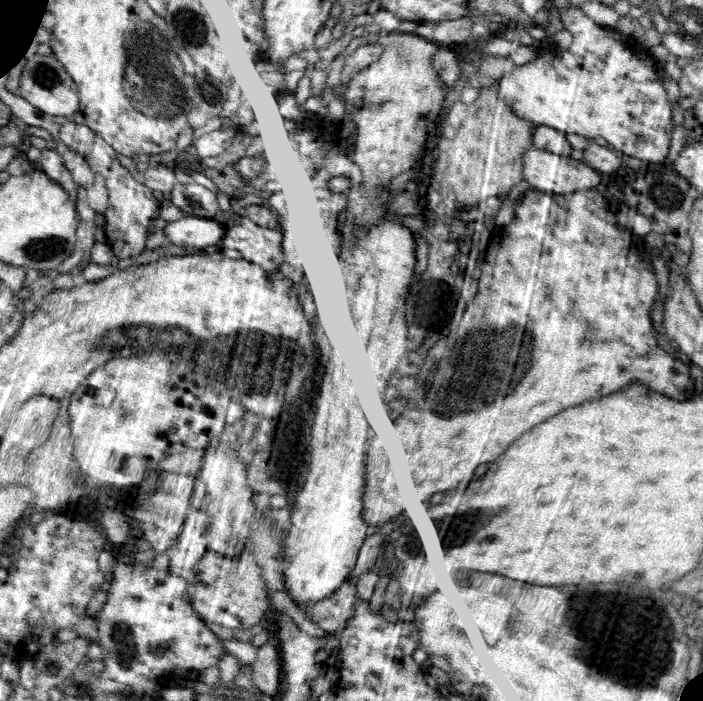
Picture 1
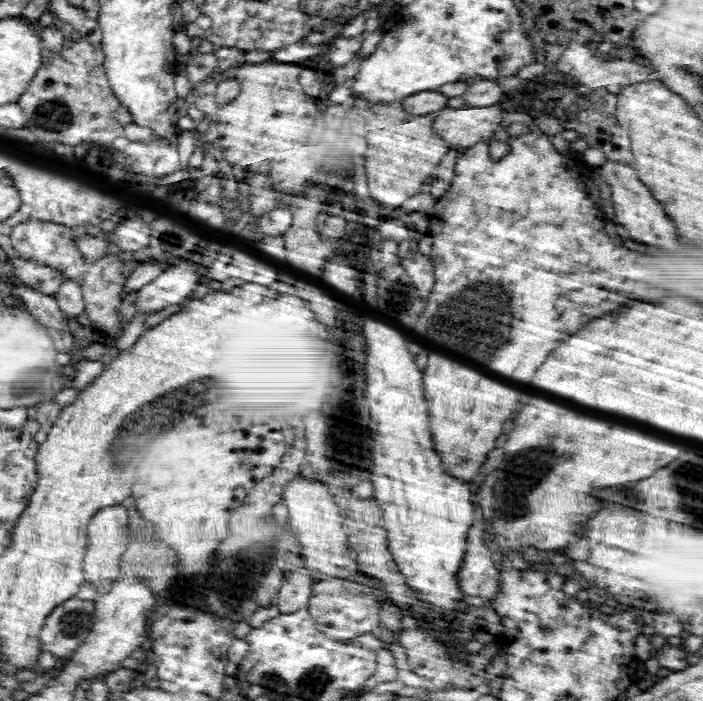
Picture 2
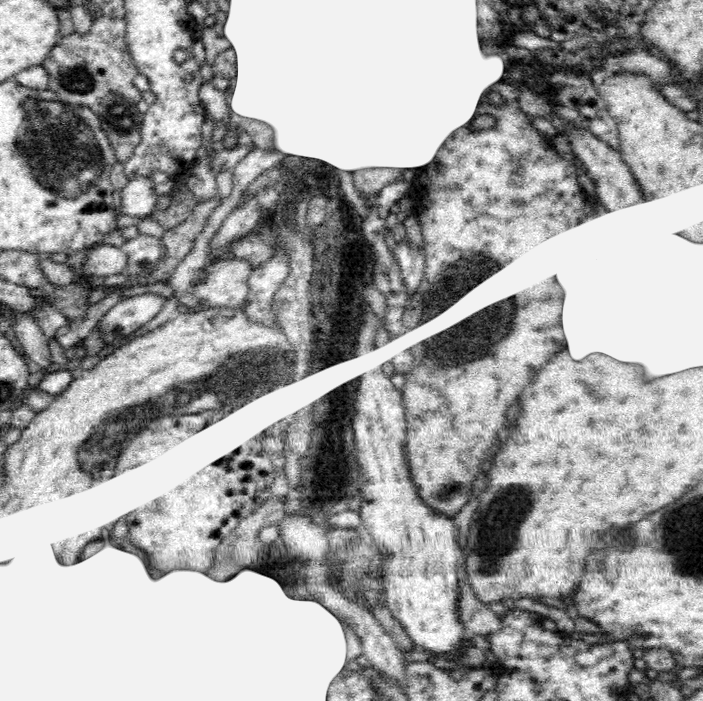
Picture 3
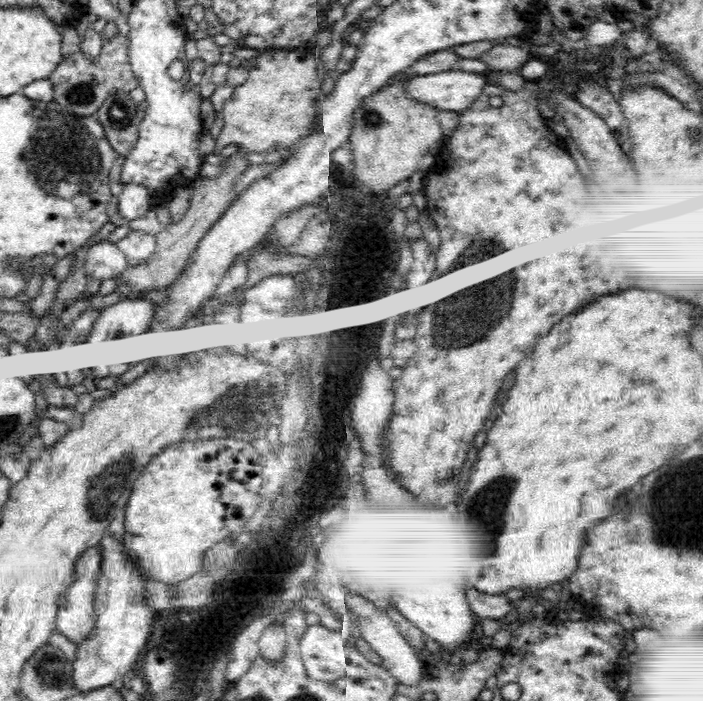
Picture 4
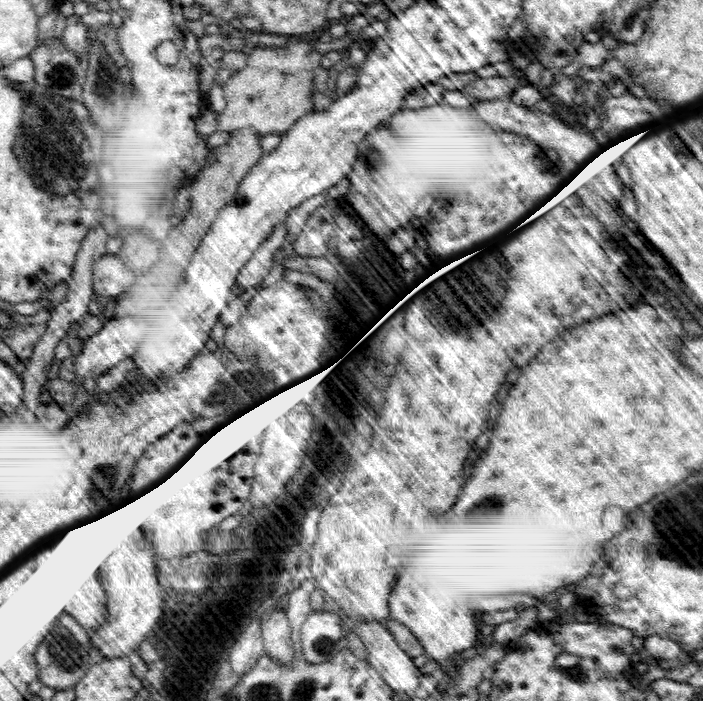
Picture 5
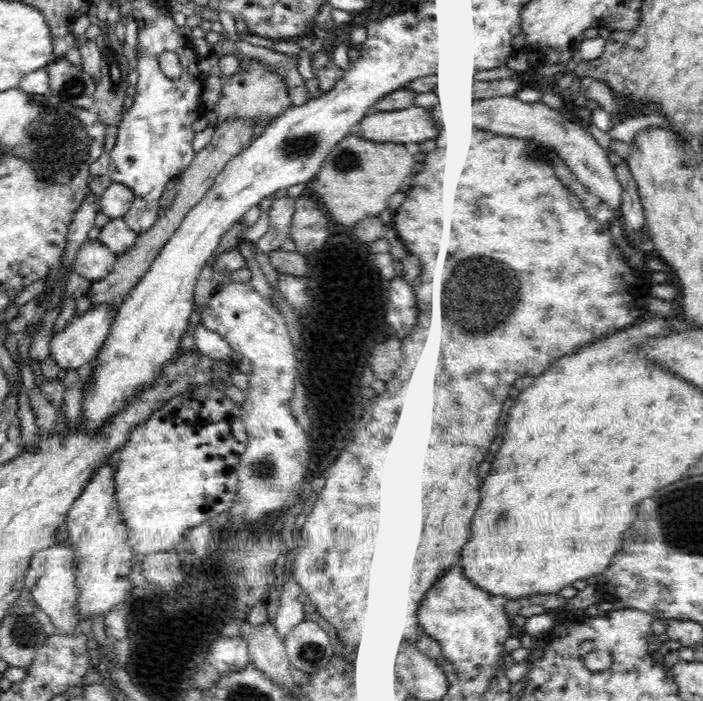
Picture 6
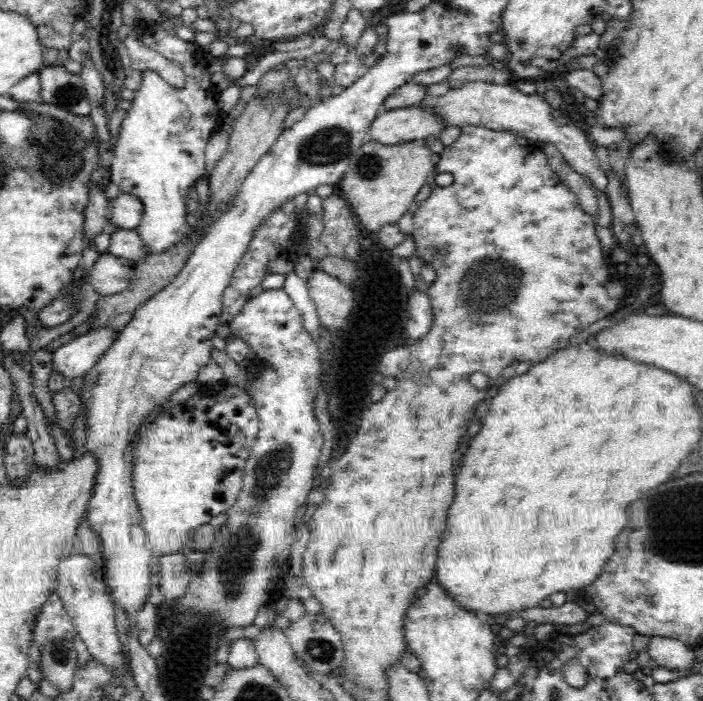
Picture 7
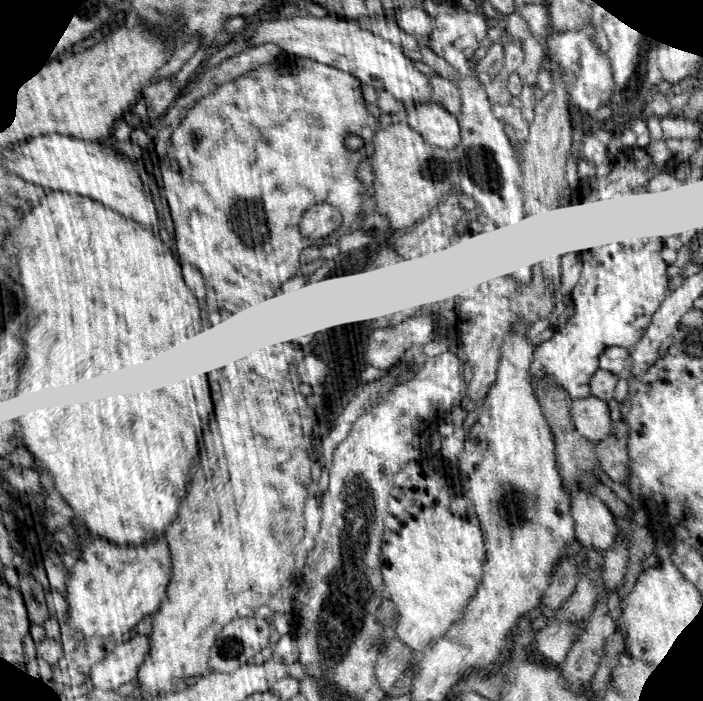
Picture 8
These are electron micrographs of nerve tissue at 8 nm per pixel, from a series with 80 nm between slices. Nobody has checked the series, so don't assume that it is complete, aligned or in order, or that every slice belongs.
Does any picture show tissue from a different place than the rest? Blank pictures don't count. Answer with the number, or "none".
none

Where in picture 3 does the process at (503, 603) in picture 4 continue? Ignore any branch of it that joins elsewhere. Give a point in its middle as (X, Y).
(480, 620)

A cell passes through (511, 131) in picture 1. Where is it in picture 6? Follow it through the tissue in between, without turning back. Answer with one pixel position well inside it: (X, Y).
(359, 176)

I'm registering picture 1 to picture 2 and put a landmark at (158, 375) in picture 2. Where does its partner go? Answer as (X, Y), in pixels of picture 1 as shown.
(147, 301)

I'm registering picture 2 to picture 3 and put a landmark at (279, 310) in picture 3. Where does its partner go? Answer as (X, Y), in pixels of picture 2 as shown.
(305, 296)

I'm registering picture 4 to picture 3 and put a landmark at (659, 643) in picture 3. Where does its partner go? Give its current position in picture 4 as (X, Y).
(645, 621)

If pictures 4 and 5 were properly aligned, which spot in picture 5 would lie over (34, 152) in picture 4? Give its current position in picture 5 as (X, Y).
(24, 141)

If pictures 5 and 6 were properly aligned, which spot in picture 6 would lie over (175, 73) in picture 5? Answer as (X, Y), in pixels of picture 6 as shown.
(179, 80)

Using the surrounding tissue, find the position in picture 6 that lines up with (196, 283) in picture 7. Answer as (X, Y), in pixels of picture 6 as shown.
(169, 276)

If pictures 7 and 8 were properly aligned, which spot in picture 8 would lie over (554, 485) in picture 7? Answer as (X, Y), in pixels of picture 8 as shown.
(107, 346)

